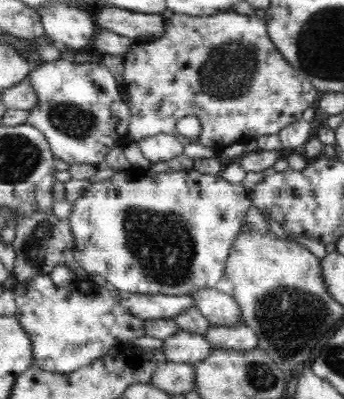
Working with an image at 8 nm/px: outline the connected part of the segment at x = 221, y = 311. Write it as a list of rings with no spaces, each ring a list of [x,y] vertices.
[[[216,288],[198,289],[192,293],[194,306],[204,315],[211,325],[230,326],[242,321],[239,304]]]

